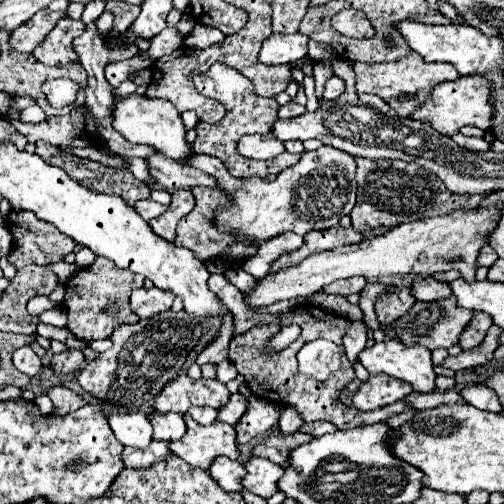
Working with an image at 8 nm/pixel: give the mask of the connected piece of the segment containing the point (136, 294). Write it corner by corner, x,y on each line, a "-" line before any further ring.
139,288
131,294
131,308
137,312
139,318
151,318
153,314
171,310
175,296
171,292
159,292
159,288

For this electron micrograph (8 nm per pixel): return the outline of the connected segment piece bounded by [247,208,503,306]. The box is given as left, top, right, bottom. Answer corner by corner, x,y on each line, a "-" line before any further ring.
503,208
489,210
461,210
445,216
423,218
409,224
389,228
383,236
373,236
371,240
361,240
359,244
339,246
321,254
307,256
301,264
277,272
275,276
267,274
257,282
257,288
247,294
249,304
269,306
289,298
307,298
319,292
323,286
353,276
365,276
369,280
379,280
383,276
403,276
403,274
423,274
431,276
439,270
459,270
461,276
471,282
477,272
477,256
489,236
499,224

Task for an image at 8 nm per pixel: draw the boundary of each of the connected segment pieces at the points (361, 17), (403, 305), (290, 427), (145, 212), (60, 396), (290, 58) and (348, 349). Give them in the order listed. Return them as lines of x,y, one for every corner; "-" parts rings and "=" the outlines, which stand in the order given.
343,10
333,16
333,28
345,36
353,38
369,38
373,36
373,26
369,24
367,16
359,10
=
397,286
395,292
377,298
377,302
375,302
377,320
381,324
391,324
391,322
399,320
401,316
405,316
413,308
415,302
417,300
415,300
415,296
411,296
411,288
=
283,406
281,410
283,410
281,420
279,420
281,434
283,434
283,436
289,436
289,434
299,432
299,428
303,426
303,418
301,418
301,416
297,416
297,412
295,412
295,410
291,410
291,406
=
147,198
147,200
139,200
139,204
135,204
135,210
145,220
151,220
151,218
161,216
161,212
167,212
167,206
165,204
159,204
159,202
153,202
151,198
=
53,386
53,388
47,392
47,396
51,398
51,402
53,402
53,406
55,406
53,414
57,414
57,416
71,414
71,412
75,412
77,408
81,408
81,406
85,404
81,396
77,396
73,390
69,390
69,388
65,388
65,386
=
295,32
295,34
271,34
259,52
259,62
267,66
275,64
295,64
297,60
307,56
307,42
309,38
=
351,322
349,332
343,336
343,348
345,356
351,364
359,362
359,354
365,350
367,344
367,326
365,322

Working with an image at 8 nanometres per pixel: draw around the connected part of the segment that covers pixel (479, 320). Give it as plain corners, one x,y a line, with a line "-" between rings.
475,312
475,318
469,322
469,326
463,330
461,338
459,338
459,344
463,350
471,350
471,348
477,348
483,338
487,336
489,328
491,328
493,320
491,316
487,316
485,312

